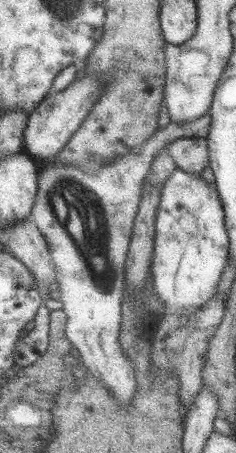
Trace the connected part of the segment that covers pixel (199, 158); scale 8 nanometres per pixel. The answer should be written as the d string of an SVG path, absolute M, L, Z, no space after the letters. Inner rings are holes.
M181 137L169 145L176 167L201 176L210 165L208 141L201 137Z

